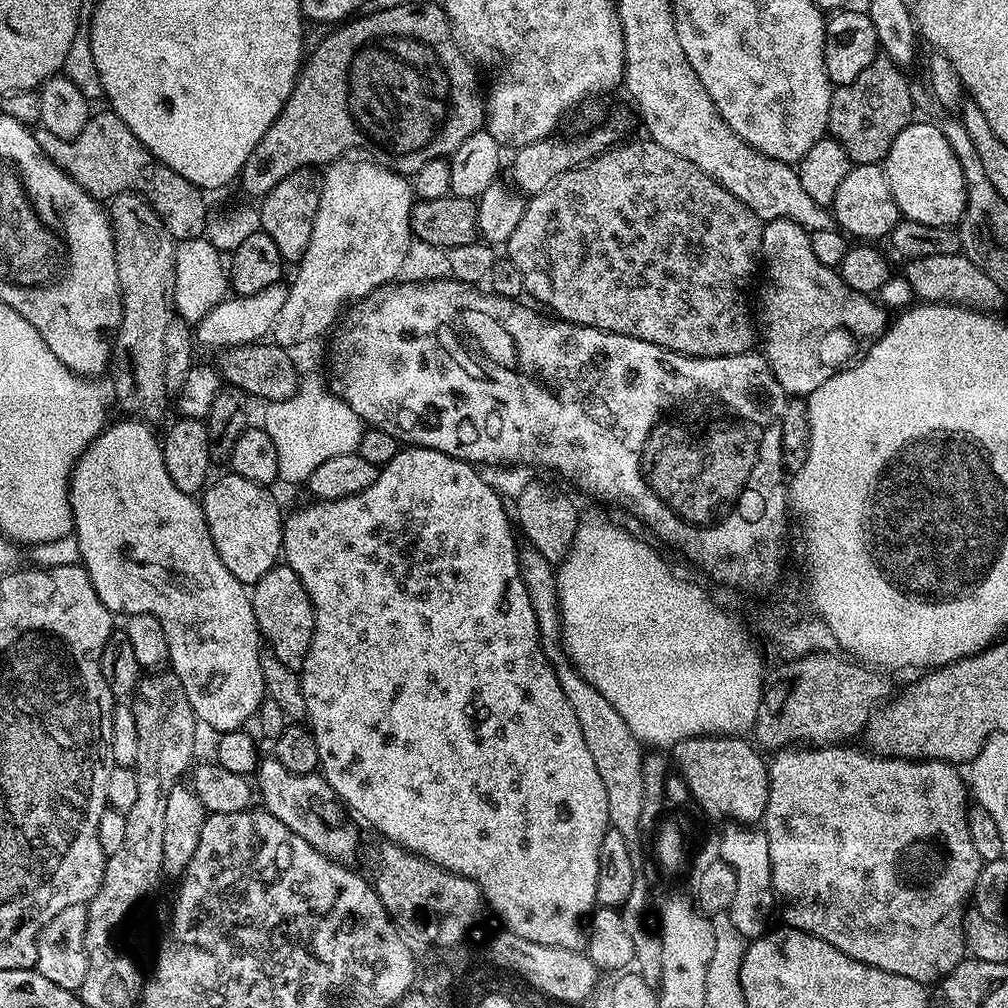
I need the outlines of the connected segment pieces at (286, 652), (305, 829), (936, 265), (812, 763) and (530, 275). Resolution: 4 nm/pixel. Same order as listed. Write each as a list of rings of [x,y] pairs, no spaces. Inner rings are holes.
[[[280,562],[269,572],[262,574],[257,584],[251,585],[250,595],[263,643],[276,655],[278,662],[290,666],[290,670],[300,672],[314,634],[314,606],[312,599],[306,594],[306,586],[302,586],[294,570]]]
[[[274,758],[261,759],[256,765],[254,784],[258,789],[258,796],[264,799],[263,807],[282,826],[290,826],[298,838],[306,838],[314,850],[326,854],[326,858],[336,860],[340,864],[351,865],[356,856],[356,847],[360,840],[352,829],[350,821],[344,817],[346,808],[338,799],[336,791],[324,780],[323,775],[311,772],[310,774],[294,774],[282,766]]]
[[[933,254],[930,258],[914,258],[905,263],[902,275],[906,282],[910,282],[913,297],[920,302],[931,302],[934,304],[958,304],[966,308],[983,310],[989,314],[995,313],[995,308],[1006,304],[1006,297],[990,278],[990,274],[982,274],[970,258],[962,254]]]
[[[793,746],[777,751],[768,764],[768,801],[762,821],[762,831],[770,846],[772,867],[772,890],[775,899],[784,907],[783,923],[790,928],[809,932],[812,936],[830,942],[842,954],[863,964],[886,970],[890,974],[902,974],[902,978],[914,978],[914,982],[925,986],[935,985],[951,974],[966,958],[964,946],[964,922],[966,907],[974,886],[978,882],[982,862],[974,842],[970,842],[968,810],[970,792],[966,780],[960,777],[961,769],[943,760],[919,759],[898,760],[859,752],[852,746]]]
[[[647,138],[624,143],[617,143],[605,150],[601,156],[596,156],[569,172],[563,172],[553,184],[546,186],[546,190],[542,190],[525,203],[522,222],[514,226],[514,234],[510,234],[506,245],[507,259],[512,260],[518,270],[522,270],[525,293],[529,297],[532,295],[537,300],[537,305],[549,304],[559,319],[570,324],[581,324],[603,332],[638,338],[642,342],[668,348],[683,356],[722,358],[753,351],[758,340],[758,328],[754,323],[753,309],[752,312],[748,309],[748,291],[752,288],[752,275],[755,272],[757,275],[758,272],[764,224],[741,200],[734,198],[730,190],[718,186],[714,178],[702,174],[702,170],[698,170],[694,162],[686,162],[686,158],[666,150],[666,146],[658,146],[658,142]]]

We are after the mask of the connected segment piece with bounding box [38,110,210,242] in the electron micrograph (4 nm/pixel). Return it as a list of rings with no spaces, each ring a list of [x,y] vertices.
[[[103,111],[97,116],[96,113],[89,115],[82,134],[73,140],[57,138],[50,134],[50,130],[40,128],[38,139],[44,153],[97,200],[108,202],[123,192],[137,192],[160,215],[173,240],[179,242],[203,237],[210,215],[210,208],[204,201],[205,193],[186,182],[182,174],[170,170],[166,162],[155,160],[116,112]]]

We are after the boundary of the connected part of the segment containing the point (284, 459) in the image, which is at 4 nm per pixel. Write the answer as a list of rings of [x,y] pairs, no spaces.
[[[299,365],[297,372],[300,375],[300,382],[295,394],[288,399],[269,401],[263,407],[265,408],[264,416],[260,422],[263,428],[267,430],[278,453],[278,478],[288,484],[300,483],[301,485],[328,458],[357,451],[361,444],[361,436],[364,433],[365,425],[361,417],[350,408],[348,403],[341,399],[337,393],[330,391],[325,375],[323,378],[316,365]]]

